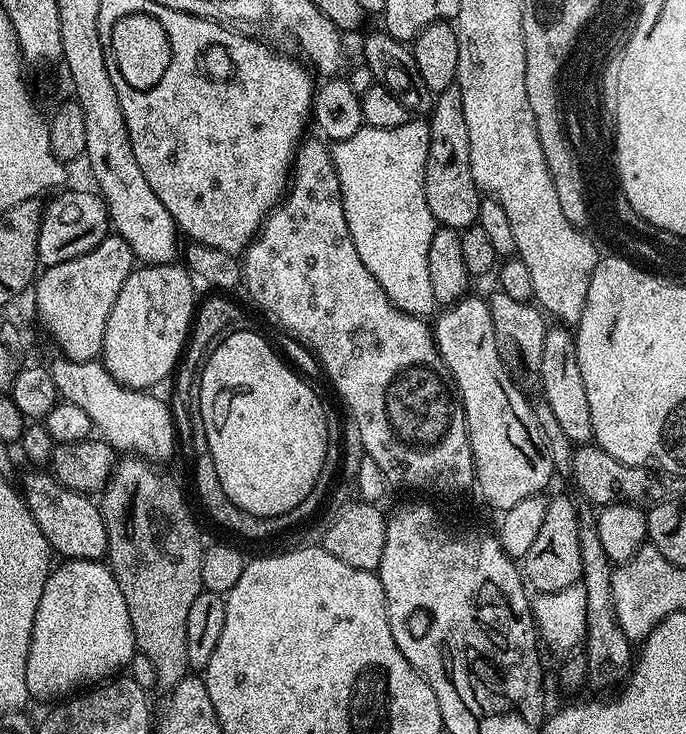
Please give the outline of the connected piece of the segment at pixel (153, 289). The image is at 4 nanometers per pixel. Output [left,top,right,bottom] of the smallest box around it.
[102,262,198,390]

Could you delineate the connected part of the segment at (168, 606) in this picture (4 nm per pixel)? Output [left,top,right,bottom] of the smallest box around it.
[98,454,206,690]

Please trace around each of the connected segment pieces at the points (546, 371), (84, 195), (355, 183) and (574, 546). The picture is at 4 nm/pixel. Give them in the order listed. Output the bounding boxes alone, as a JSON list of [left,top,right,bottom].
[[538,326,594,446],[38,191,110,266],[330,118,438,318],[522,495,582,593]]

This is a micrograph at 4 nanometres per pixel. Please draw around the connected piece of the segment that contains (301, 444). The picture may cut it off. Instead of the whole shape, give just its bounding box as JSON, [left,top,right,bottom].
[200,331,327,516]

